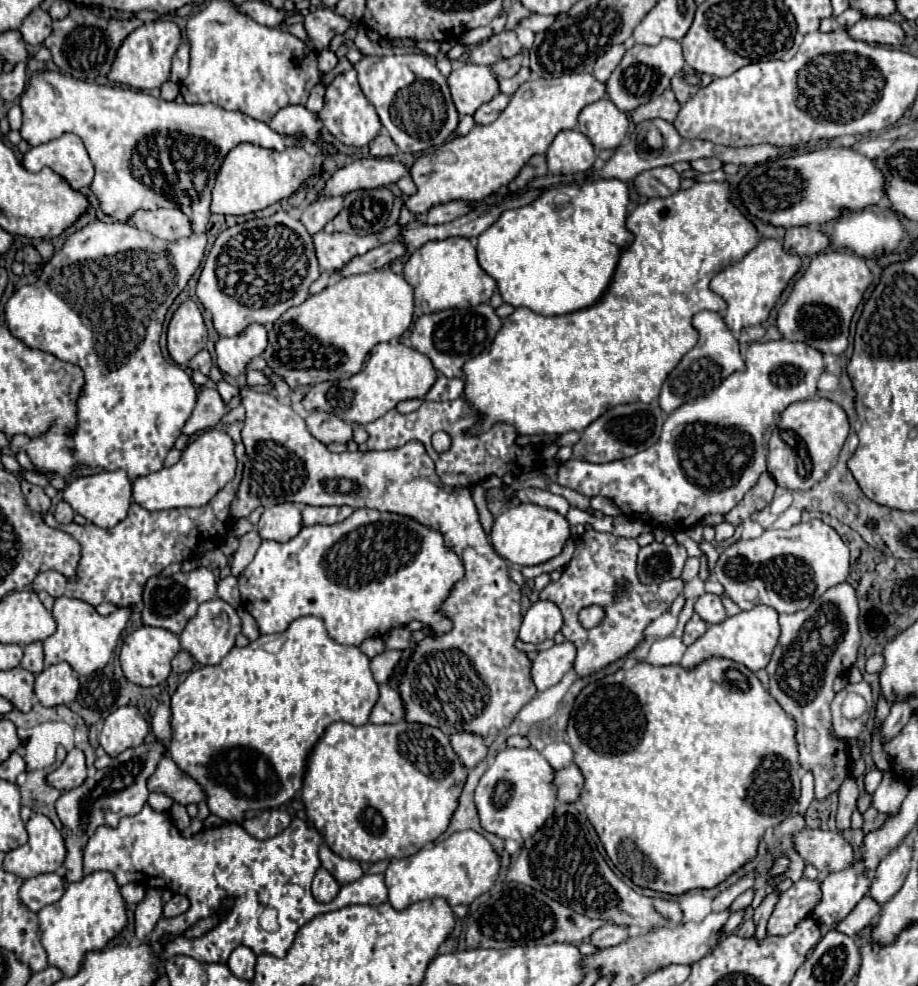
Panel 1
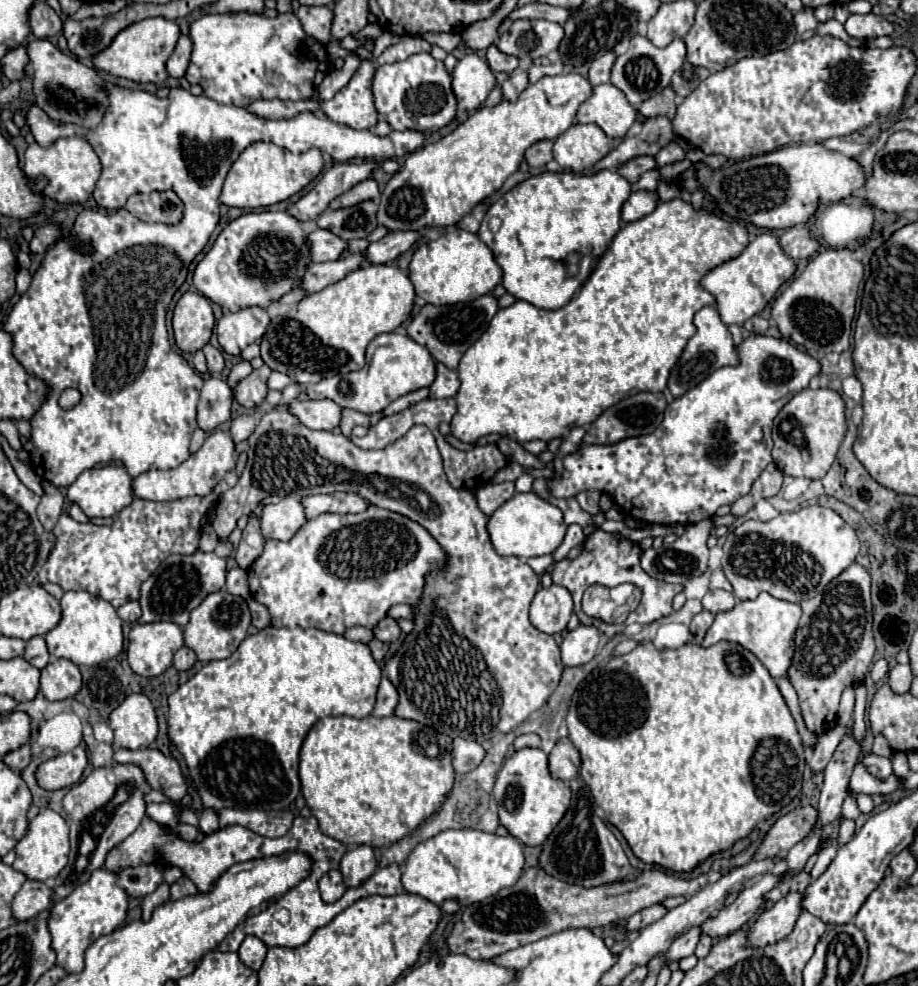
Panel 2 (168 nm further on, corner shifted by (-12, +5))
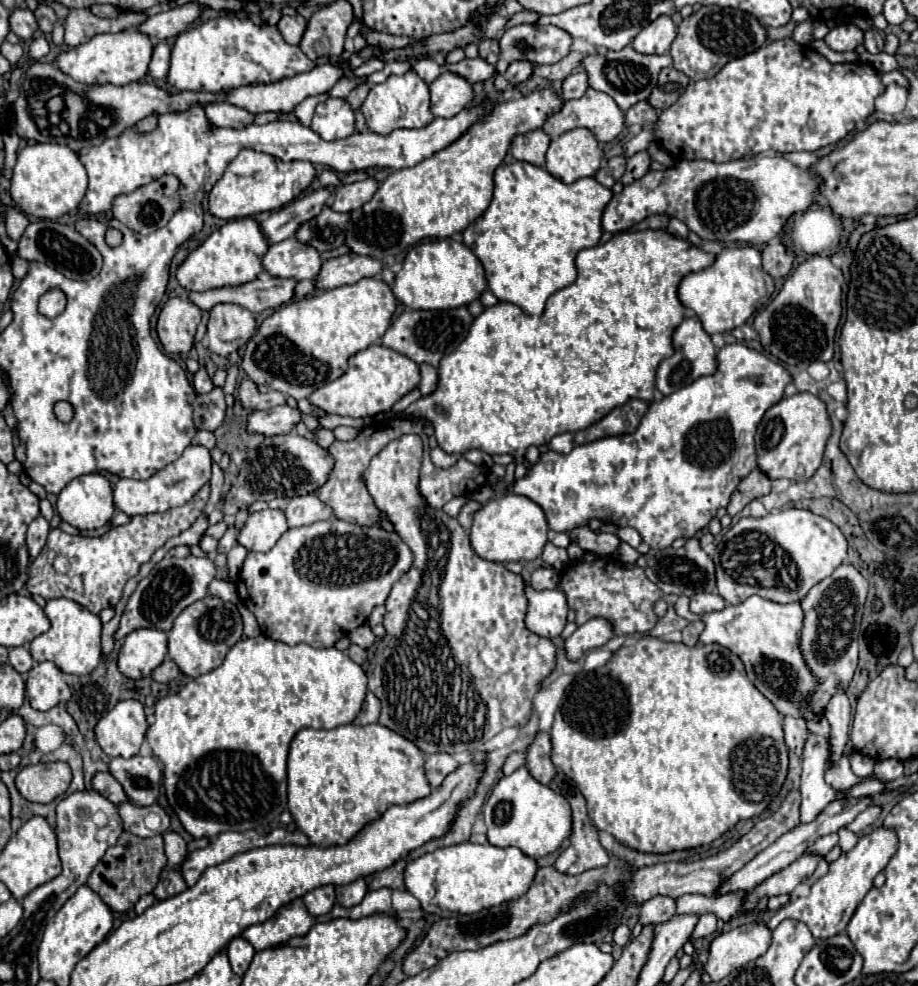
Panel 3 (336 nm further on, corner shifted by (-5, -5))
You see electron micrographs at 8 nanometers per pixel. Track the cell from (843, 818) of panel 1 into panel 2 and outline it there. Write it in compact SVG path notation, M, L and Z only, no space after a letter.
M842 820L840 824L840 834L838 834L838 844L846 844L854 836L854 822L852 820Z

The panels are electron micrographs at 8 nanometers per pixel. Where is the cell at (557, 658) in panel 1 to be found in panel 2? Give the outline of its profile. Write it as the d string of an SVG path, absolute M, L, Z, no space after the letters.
M580 624L576 630L568 632L560 650L564 666L580 666L594 658L602 632L596 626Z

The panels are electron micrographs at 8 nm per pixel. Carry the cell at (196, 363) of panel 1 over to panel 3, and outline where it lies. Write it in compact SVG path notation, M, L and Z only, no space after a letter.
M201 366L199 372L195 374L195 378L193 378L193 386L195 386L197 394L205 394L205 392L211 392L211 390L213 390L211 376L207 374L207 368L205 368L205 366Z

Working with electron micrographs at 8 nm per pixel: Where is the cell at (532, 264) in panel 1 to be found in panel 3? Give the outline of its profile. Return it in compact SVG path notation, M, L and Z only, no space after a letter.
M513 162L509 166L497 168L493 202L483 212L483 216L479 216L463 232L463 244L469 246L475 252L475 256L481 260L489 290L501 302L511 302L531 316L541 316L547 298L553 292L575 282L577 252L599 244L603 234L601 216L611 198L613 192L603 184L599 184L595 178L583 178L573 184L565 184L559 178L551 176L545 168L533 166L529 162Z

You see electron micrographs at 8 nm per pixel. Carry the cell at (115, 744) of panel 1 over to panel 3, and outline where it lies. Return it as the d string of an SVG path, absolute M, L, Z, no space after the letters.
M123 700L97 722L95 738L109 758L131 758L139 754L147 728L143 704L137 700Z

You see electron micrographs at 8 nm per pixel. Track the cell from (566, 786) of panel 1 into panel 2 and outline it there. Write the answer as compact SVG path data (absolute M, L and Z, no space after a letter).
M558 738L556 746L548 754L548 768L552 778L564 780L564 782L570 782L572 778L578 776L580 754L568 738Z

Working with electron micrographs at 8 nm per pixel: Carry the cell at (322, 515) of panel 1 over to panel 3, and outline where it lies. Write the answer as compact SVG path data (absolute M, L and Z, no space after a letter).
M315 494L311 496L297 496L291 498L287 510L285 510L287 522L289 526L307 526L319 520L329 520L333 518L333 510L331 506L327 506L325 502L321 502Z

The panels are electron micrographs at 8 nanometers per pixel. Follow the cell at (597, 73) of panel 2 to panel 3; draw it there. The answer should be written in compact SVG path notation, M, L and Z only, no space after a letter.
M575 70L573 74L569 74L563 82L563 92L561 96L565 100L573 100L573 98L581 98L589 88L589 82L587 82L587 72L585 70Z

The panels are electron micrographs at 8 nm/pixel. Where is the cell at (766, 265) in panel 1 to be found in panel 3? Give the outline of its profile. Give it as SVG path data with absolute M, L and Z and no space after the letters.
M753 246L725 248L717 254L713 266L687 274L679 284L679 300L685 308L693 310L705 332L731 332L733 328L745 324L755 312L763 308L763 300L775 292L775 282L769 274L763 274L761 252Z

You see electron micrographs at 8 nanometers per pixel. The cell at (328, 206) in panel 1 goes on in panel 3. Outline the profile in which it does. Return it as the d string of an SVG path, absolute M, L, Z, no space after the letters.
M373 178L341 186L331 200L331 210L335 212L359 210L363 204L367 204L373 198L375 190L377 190L377 182Z

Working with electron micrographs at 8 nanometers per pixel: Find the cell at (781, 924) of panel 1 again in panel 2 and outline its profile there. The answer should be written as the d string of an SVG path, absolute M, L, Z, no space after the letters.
M788 892L782 900L778 900L772 908L764 910L752 926L748 926L746 946L768 946L788 936L802 912L802 894Z

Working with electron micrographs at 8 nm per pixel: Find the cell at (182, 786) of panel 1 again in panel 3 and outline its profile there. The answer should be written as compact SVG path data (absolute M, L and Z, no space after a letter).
M133 756L133 758L113 758L109 762L109 772L123 786L131 802L139 806L151 806L161 794L161 764L155 756Z

